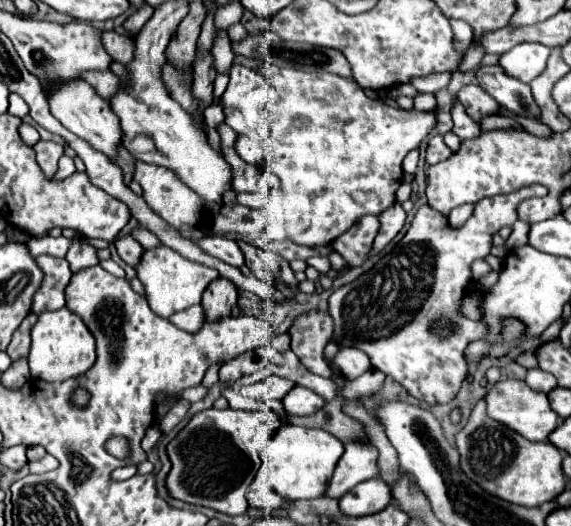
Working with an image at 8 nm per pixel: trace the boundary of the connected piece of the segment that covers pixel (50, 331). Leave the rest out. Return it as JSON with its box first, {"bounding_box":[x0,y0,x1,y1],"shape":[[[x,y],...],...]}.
{"bounding_box":[28,308,96,382],"shape":[[[68,308],[44,312],[38,316],[38,322],[32,328],[32,348],[28,362],[32,378],[36,380],[62,382],[68,378],[76,378],[90,370],[96,362],[96,340],[82,322],[82,318]]]}

